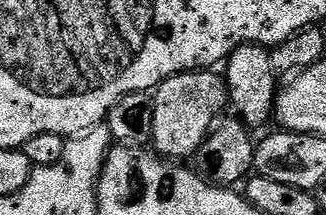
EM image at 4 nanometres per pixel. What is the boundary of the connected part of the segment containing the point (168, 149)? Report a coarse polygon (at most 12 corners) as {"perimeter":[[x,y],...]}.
{"perimeter":[[212,69],[155,88],[152,143],[188,161],[230,103]]}

